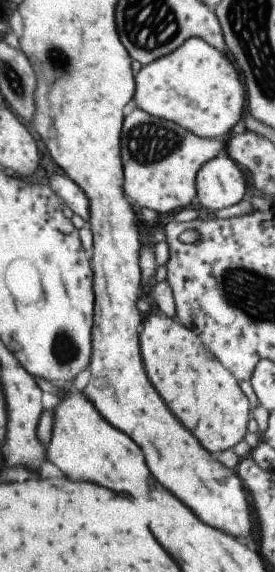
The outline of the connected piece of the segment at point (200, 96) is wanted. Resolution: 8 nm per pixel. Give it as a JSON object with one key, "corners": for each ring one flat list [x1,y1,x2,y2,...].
{"corners":[[196,37,186,39,186,42,174,49,172,53,141,66,140,71,133,77,133,85,132,97,134,97,136,109,144,111,150,117,170,121,186,131,196,133,198,137,225,139,231,133,232,127,244,116,245,89,230,55,216,51,206,41]]}

